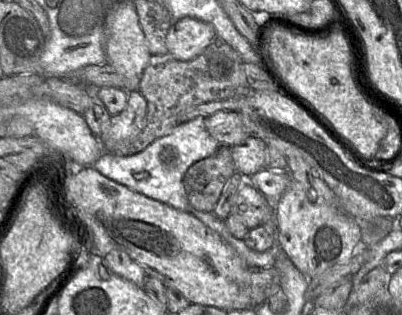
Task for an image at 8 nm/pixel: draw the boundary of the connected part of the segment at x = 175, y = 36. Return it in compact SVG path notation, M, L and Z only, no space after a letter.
M184 17L174 22L167 32L168 53L182 61L200 55L216 37L214 27L206 22Z

